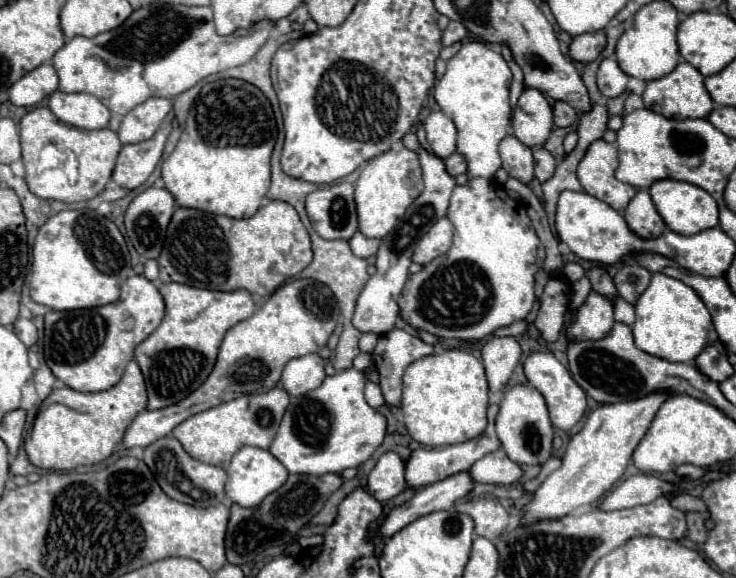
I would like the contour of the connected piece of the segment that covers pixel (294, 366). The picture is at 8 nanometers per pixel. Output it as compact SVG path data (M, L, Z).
M309 353L285 365L281 385L289 395L305 395L307 391L317 389L317 385L321 385L323 379L325 379L325 359L321 359L317 353Z

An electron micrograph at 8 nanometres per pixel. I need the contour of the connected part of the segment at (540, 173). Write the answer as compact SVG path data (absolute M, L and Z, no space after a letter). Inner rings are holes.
M537 147L533 149L533 157L535 157L535 177L543 183L549 177L553 177L555 171L555 157L545 149L545 147Z

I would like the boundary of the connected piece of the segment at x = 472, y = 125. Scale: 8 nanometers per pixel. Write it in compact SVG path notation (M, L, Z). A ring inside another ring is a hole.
M471 41L463 43L459 53L447 61L447 71L445 75L435 83L433 87L433 97L441 111L449 115L457 127L457 151L465 157L467 161L467 177L485 177L485 179L495 179L497 169L501 167L501 157L499 157L499 143L509 131L509 85L511 85L511 69L507 61L493 51L489 45L481 41Z

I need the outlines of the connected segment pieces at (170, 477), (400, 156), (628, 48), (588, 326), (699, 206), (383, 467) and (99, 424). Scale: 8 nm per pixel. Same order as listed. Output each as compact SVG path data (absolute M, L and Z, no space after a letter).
M173 435L157 439L149 447L145 447L143 461L149 465L151 473L157 477L157 483L161 485L161 489L165 489L165 493L173 497L175 501L195 505L195 507L211 507L225 501L223 487L227 481L227 473L221 467L207 465L193 459Z
M407 147L389 149L381 155L377 155L375 159L369 159L369 161L361 163L353 173L345 175L343 179L333 181L333 183L323 183L317 189L323 189L323 187L335 185L335 183L351 183L355 187L353 201L355 192L355 205L357 205L357 215L359 215L359 231L365 237L383 239L387 233L393 231L393 227L397 225L397 219L403 217L407 207L423 191L419 155L411 149L407 149Z
M651 1L649 5L641 7L635 15L633 27L627 29L617 41L617 63L619 67L637 79L653 81L669 75L679 63L679 47L677 47L677 9L669 5L669 1Z
M591 293L577 309L575 319L565 327L565 337L569 343L597 341L609 335L613 323L613 303L607 297Z
M661 179L649 187L649 195L653 197L653 203L657 205L657 211L661 213L665 225L679 235L695 235L695 233L701 233L705 229L719 225L715 199L697 185L675 181L675 179Z
M393 451L383 453L369 473L369 493L377 501L387 501L405 489L405 463Z
M135 359L129 361L121 381L107 391L81 393L71 387L53 389L43 401L31 435L25 441L29 461L41 469L71 471L81 465L93 465L107 459L115 447L121 445L125 429L137 413L147 407L147 391L141 369Z

